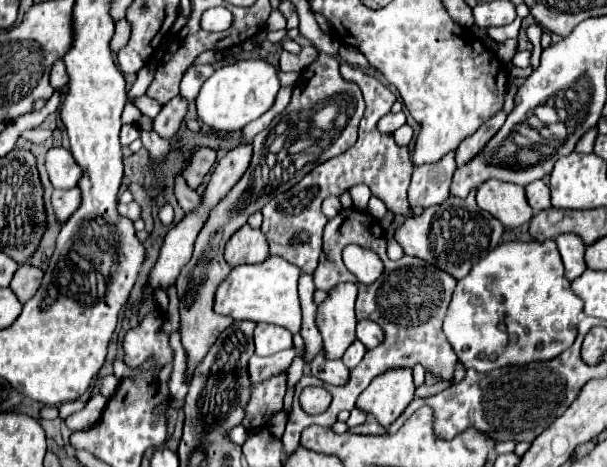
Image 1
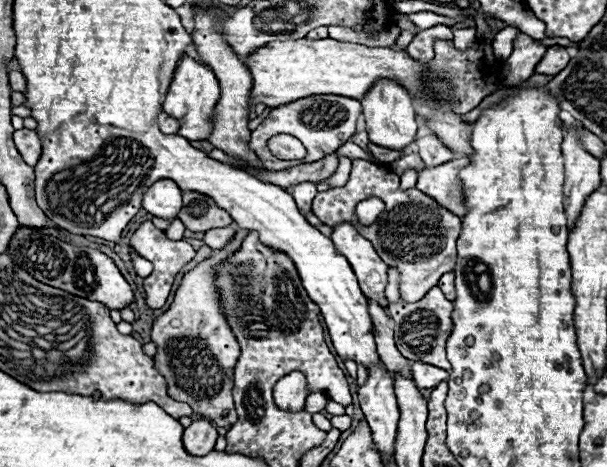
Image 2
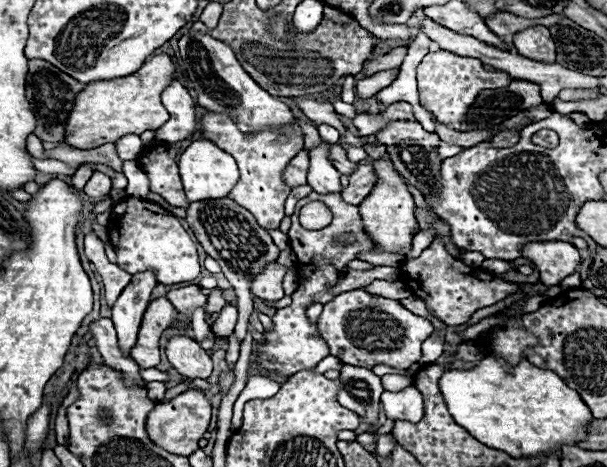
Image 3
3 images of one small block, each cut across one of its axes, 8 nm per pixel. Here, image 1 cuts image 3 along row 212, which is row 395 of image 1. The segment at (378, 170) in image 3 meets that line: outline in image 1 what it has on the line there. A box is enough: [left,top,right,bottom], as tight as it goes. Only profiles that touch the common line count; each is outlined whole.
[356,370,414,428]

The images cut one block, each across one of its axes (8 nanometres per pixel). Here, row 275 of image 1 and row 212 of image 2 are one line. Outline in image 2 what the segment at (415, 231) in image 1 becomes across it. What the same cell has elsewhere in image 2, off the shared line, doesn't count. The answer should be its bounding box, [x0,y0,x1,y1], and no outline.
[416,156,470,218]

